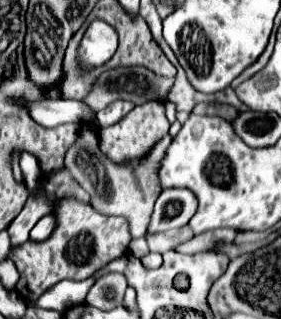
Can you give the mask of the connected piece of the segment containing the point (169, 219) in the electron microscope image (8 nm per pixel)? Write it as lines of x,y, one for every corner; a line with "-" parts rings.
166,188
156,200
156,208
150,222
150,232
164,232
170,228
182,228
196,214
198,200
194,192
186,188

